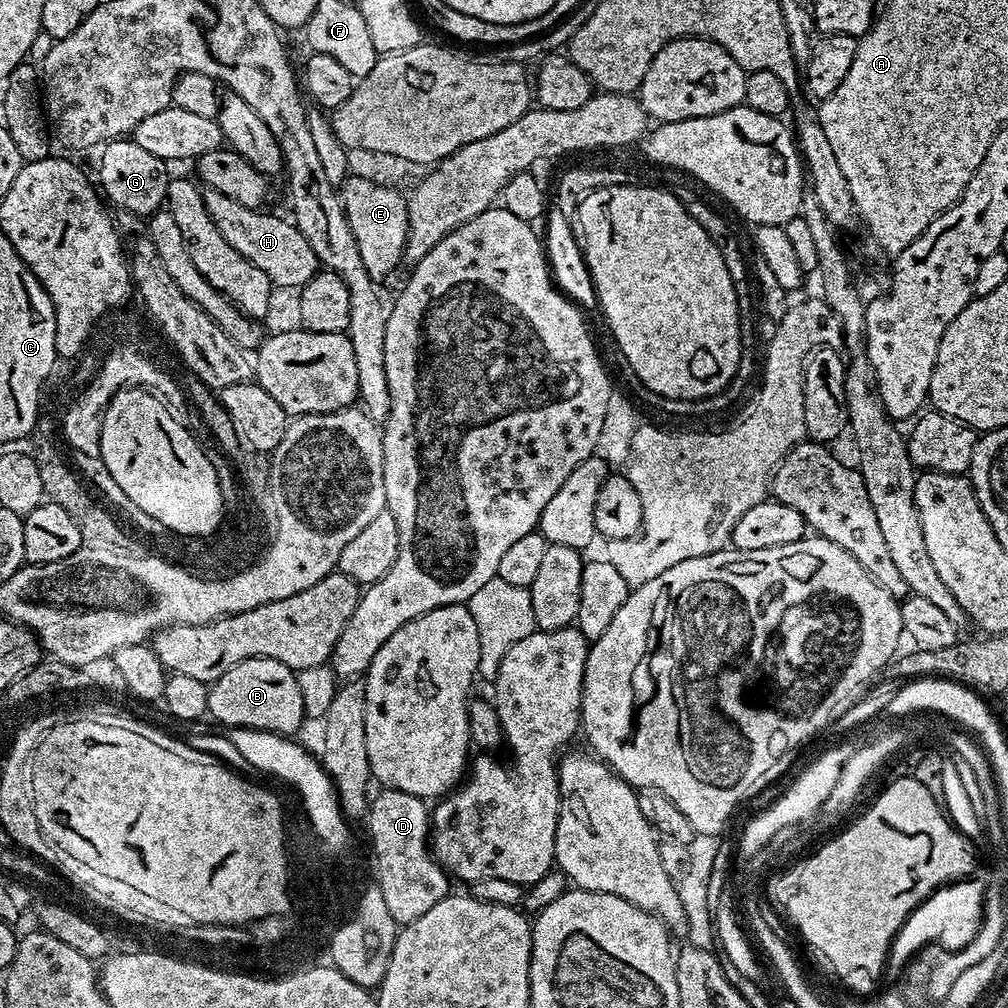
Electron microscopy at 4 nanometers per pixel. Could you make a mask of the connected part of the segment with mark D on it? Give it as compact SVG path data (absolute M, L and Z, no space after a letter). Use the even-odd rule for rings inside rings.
M384 788L377 796L375 793L371 801L366 817L367 824L368 832L372 835L372 856L376 859L375 883L382 890L382 898L386 898L386 906L397 925L412 924L450 892L449 873L430 847L429 805L414 794L406 794L397 788Z

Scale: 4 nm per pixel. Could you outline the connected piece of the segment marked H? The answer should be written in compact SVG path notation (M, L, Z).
M205 187L203 193L206 210L214 226L218 226L218 234L222 234L222 238L226 238L226 242L230 242L230 246L234 246L234 250L242 254L242 258L254 262L254 266L258 266L258 270L262 270L262 274L266 274L266 278L270 278L277 289L299 290L321 271L318 254L314 254L310 242L306 242L306 238L291 219L283 220L282 217L271 216L260 208L234 202L234 198L226 198L226 194L213 188Z

